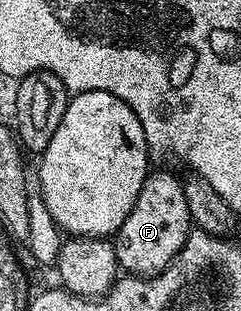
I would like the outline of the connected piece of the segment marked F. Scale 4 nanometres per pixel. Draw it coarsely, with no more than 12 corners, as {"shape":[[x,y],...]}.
{"shape":[[150,173],[112,239],[118,267],[156,276],[191,219],[182,179]]}

